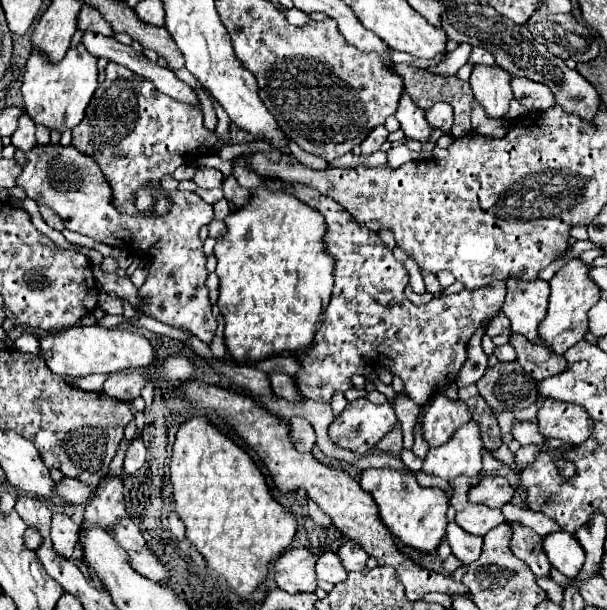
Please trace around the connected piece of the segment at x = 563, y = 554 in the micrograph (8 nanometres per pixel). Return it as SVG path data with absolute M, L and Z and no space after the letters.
M552 532L542 536L542 550L546 552L550 564L564 576L574 578L584 564L584 550L568 532Z

